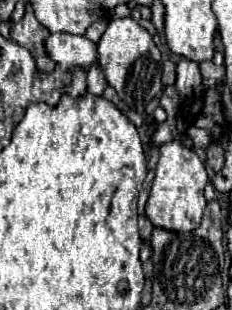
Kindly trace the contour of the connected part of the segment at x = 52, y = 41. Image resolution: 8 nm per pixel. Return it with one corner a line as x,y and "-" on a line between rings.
50,34
46,38
46,54
66,70
74,70
78,66
88,68
96,58
96,44
86,36
74,34

